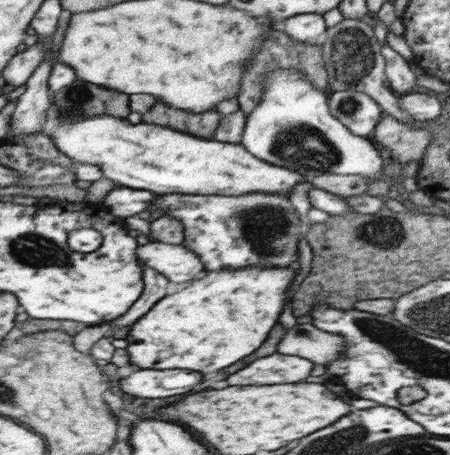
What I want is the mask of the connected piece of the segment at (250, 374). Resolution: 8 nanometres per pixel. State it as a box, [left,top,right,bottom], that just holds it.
[222,354,314,386]

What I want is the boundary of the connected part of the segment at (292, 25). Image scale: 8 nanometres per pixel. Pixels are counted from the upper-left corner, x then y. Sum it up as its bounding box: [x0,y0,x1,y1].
[280,14,327,44]

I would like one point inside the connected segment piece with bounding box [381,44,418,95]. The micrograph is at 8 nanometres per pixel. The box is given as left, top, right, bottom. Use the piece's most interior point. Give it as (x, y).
(397, 70)

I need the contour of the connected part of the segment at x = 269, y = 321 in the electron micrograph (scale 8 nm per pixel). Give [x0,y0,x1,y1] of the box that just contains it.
[126,268,296,372]

